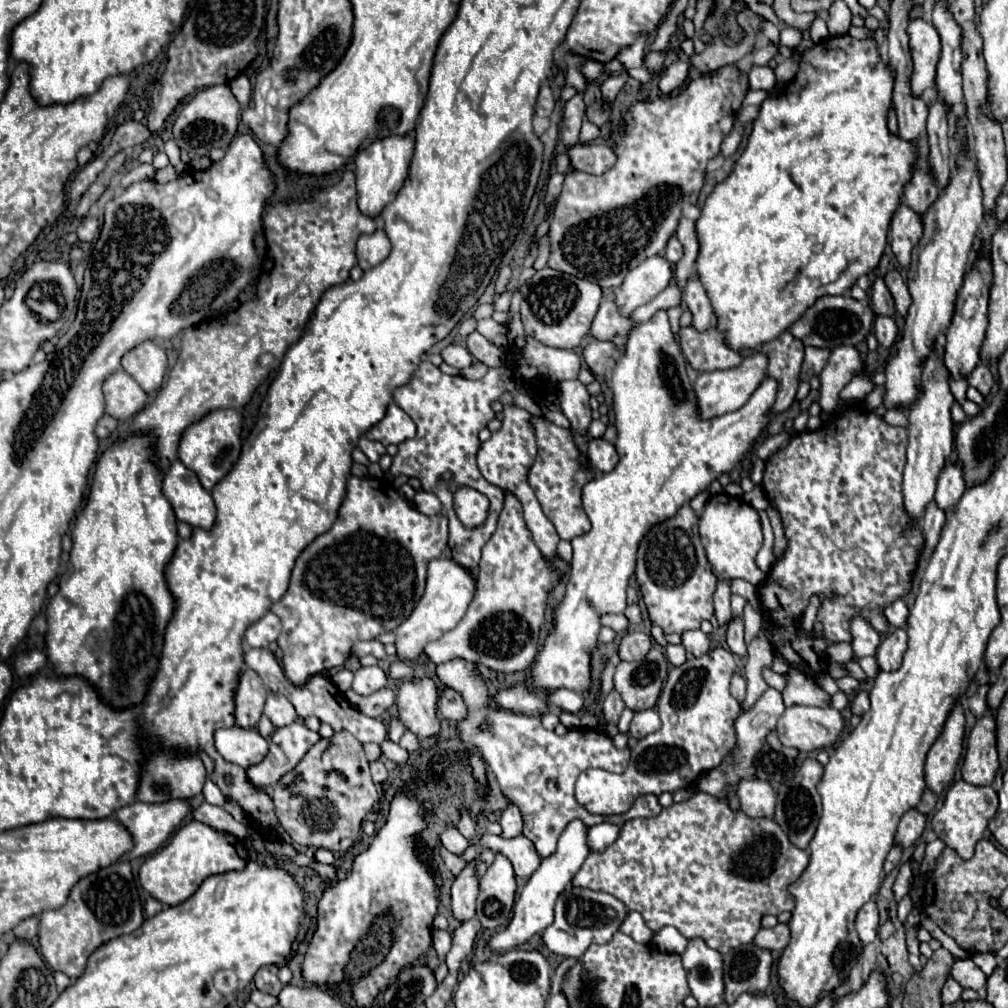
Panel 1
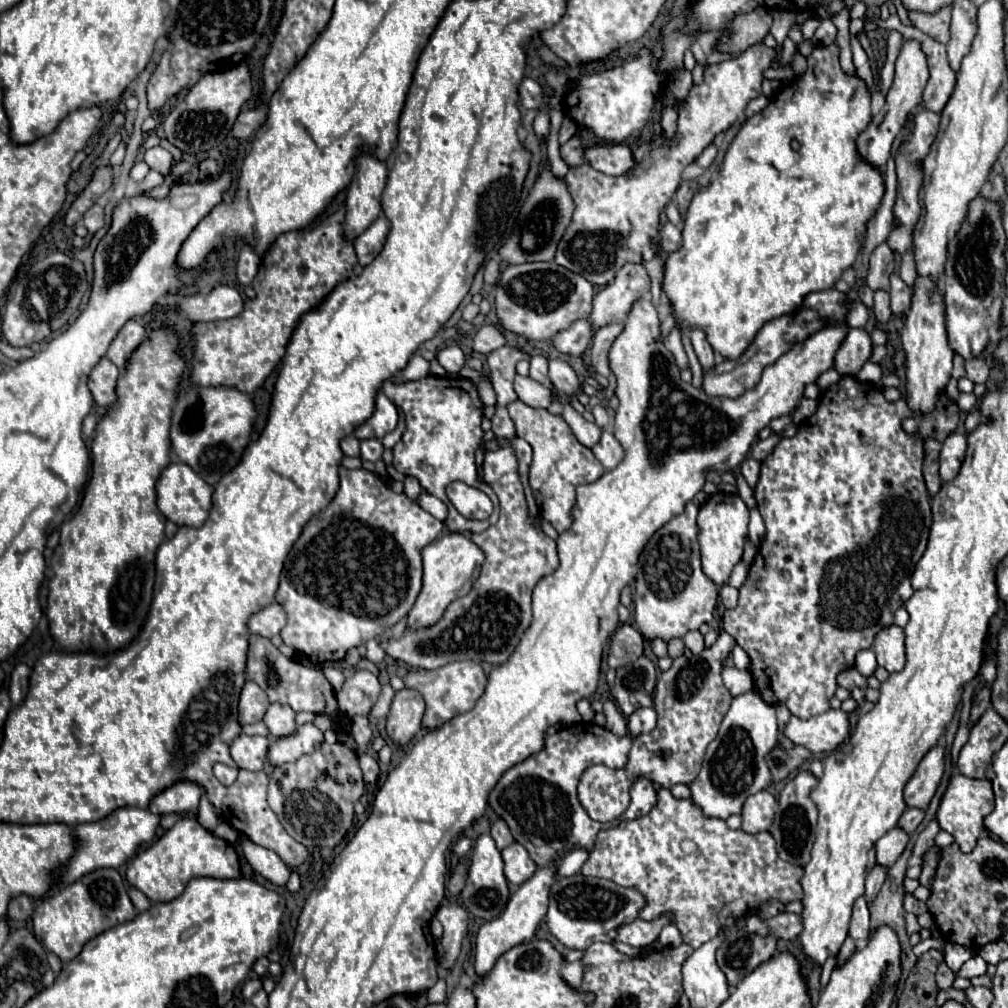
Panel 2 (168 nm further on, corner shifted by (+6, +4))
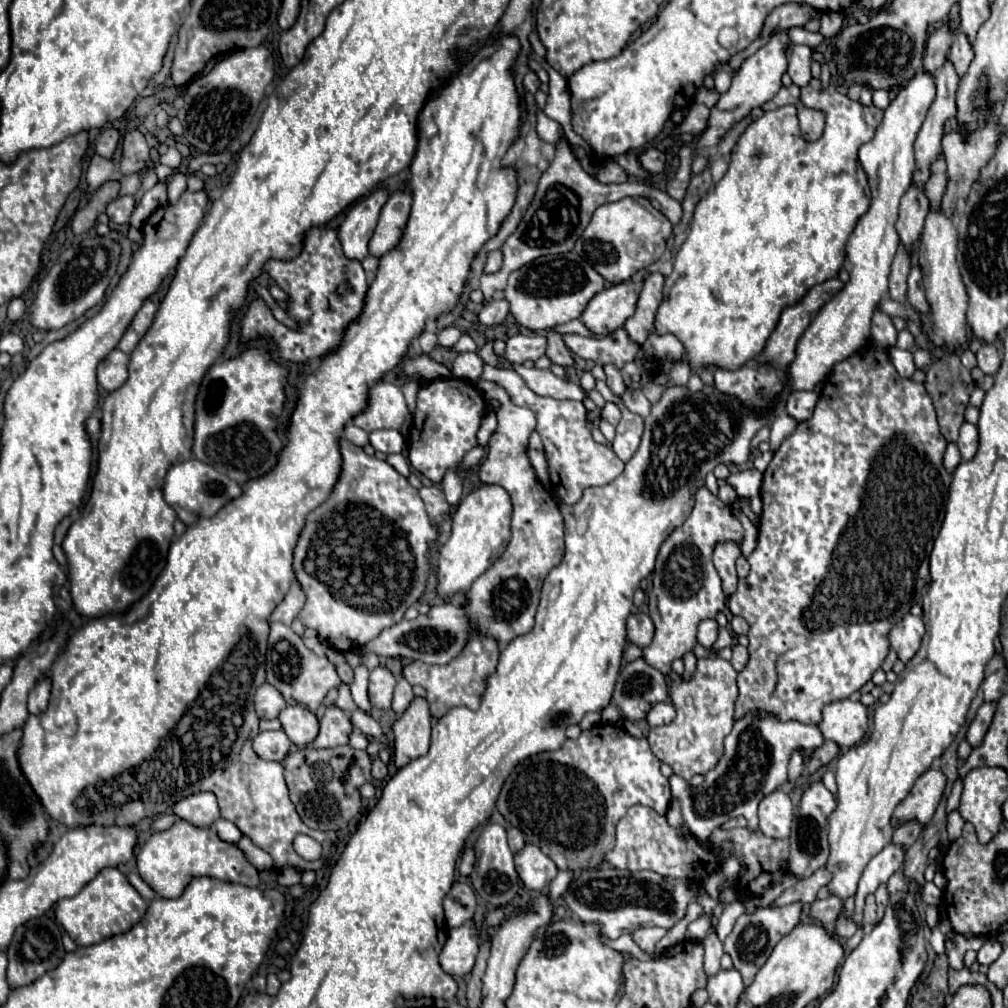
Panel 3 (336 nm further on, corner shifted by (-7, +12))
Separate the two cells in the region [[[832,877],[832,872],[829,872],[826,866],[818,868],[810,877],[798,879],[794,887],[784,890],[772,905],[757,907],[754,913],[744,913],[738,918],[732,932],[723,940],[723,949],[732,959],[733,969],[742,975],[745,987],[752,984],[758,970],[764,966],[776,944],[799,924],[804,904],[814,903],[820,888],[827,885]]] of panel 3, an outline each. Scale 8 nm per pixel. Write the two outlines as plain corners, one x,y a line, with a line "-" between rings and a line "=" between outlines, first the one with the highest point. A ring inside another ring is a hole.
826,866
818,868
810,877
802,880
798,879
798,883
794,887
784,890
781,895
773,901
774,906
784,906
792,902
814,903
816,896
822,888
832,880
832,872
827,870
=
792,902
784,906
774,906
773,904
765,907
757,907
754,913
744,913
736,921
732,932
723,940
725,954
730,956
733,962
733,969
742,975
745,987
752,984
758,970
764,966
770,954
772,954
776,944
792,931
801,921
802,909
805,903

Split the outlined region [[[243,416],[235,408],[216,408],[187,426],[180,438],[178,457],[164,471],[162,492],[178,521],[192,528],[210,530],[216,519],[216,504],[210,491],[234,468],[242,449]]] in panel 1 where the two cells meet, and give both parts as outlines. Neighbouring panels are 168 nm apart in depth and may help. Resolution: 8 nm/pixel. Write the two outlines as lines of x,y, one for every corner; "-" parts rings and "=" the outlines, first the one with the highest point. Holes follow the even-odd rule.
216,408
183,430
177,459
197,473
205,490
211,491
237,463
243,443
241,428
243,428
243,416
240,410
=
177,458
164,471
162,492
170,502
178,521
192,528
210,530
216,519
216,504
205,490
197,473

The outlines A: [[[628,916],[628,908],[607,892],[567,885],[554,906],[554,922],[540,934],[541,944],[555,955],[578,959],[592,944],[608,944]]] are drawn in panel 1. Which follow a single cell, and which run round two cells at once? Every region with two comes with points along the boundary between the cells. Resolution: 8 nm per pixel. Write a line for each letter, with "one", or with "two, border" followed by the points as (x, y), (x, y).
A: one

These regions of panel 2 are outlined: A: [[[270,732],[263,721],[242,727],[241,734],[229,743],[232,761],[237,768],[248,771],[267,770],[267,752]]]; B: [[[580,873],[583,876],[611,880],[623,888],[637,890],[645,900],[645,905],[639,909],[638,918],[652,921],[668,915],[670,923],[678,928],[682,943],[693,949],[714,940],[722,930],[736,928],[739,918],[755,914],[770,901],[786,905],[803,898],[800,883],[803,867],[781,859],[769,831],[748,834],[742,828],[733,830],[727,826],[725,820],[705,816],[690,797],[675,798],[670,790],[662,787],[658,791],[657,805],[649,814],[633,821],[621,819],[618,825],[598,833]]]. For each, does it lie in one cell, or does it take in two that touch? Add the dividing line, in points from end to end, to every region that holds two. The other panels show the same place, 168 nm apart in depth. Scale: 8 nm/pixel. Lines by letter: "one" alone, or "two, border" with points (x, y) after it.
A: two, border (241, 731), (252, 735), (265, 735), (269, 738)
B: one

